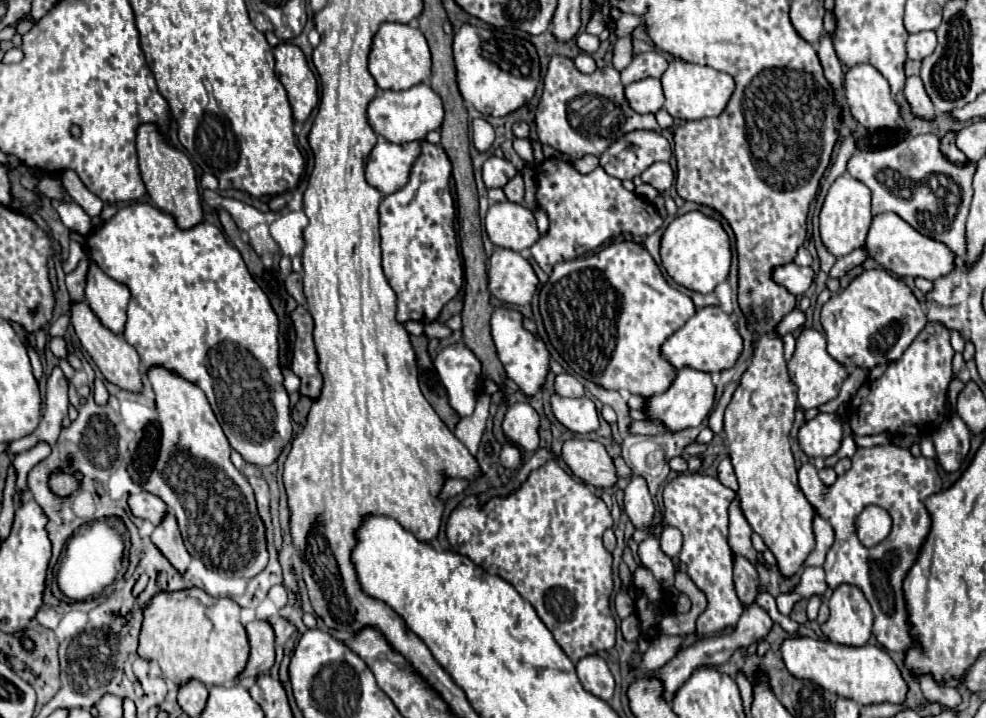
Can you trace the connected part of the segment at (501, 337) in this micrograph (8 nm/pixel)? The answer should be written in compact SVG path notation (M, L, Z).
M497 308L493 312L491 318L491 330L493 330L493 342L497 346L497 354L499 360L507 372L507 376L525 392L525 394L535 394L539 392L545 374L547 374L547 366L549 366L549 352L545 348L545 344L535 338L533 334L529 334L523 326L521 326L523 316L517 310L507 310L507 308Z

